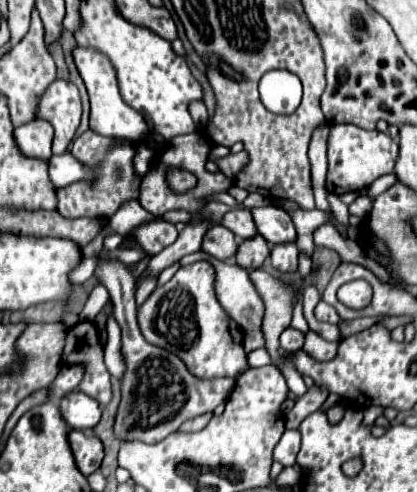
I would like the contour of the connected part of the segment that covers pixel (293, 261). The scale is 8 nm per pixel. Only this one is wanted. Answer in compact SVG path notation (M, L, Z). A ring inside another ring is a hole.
M294 242L272 246L270 250L272 266L280 272L296 272L298 270L298 248Z

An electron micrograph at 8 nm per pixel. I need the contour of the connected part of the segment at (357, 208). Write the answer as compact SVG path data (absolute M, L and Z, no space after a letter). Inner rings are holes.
M358 196L358 198L352 202L352 206L350 206L350 214L366 216L366 214L370 214L372 204L374 204L374 198L370 198L370 196Z

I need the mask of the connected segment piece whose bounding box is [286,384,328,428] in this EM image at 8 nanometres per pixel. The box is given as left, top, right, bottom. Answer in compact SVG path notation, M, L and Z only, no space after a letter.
M314 384L314 386L294 404L294 408L288 412L288 416L286 416L286 428L298 428L300 422L302 422L308 414L320 410L320 406L324 404L326 398L328 398L326 390L322 390L322 386L318 386L318 384Z

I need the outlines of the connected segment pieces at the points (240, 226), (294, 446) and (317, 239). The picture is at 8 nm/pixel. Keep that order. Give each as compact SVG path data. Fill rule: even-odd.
M236 206L232 210L228 210L224 214L224 218L220 220L220 224L228 230L232 230L238 238L252 238L256 236L256 226L254 226L254 220L252 220L252 214L250 210L246 210L244 206Z
M286 430L280 438L278 446L274 448L274 460L278 460L284 466L296 464L296 454L300 450L300 434L298 430Z
M330 220L314 232L314 244L316 246L326 246L326 248L336 250L336 238L342 238L342 234L338 232L338 228Z

